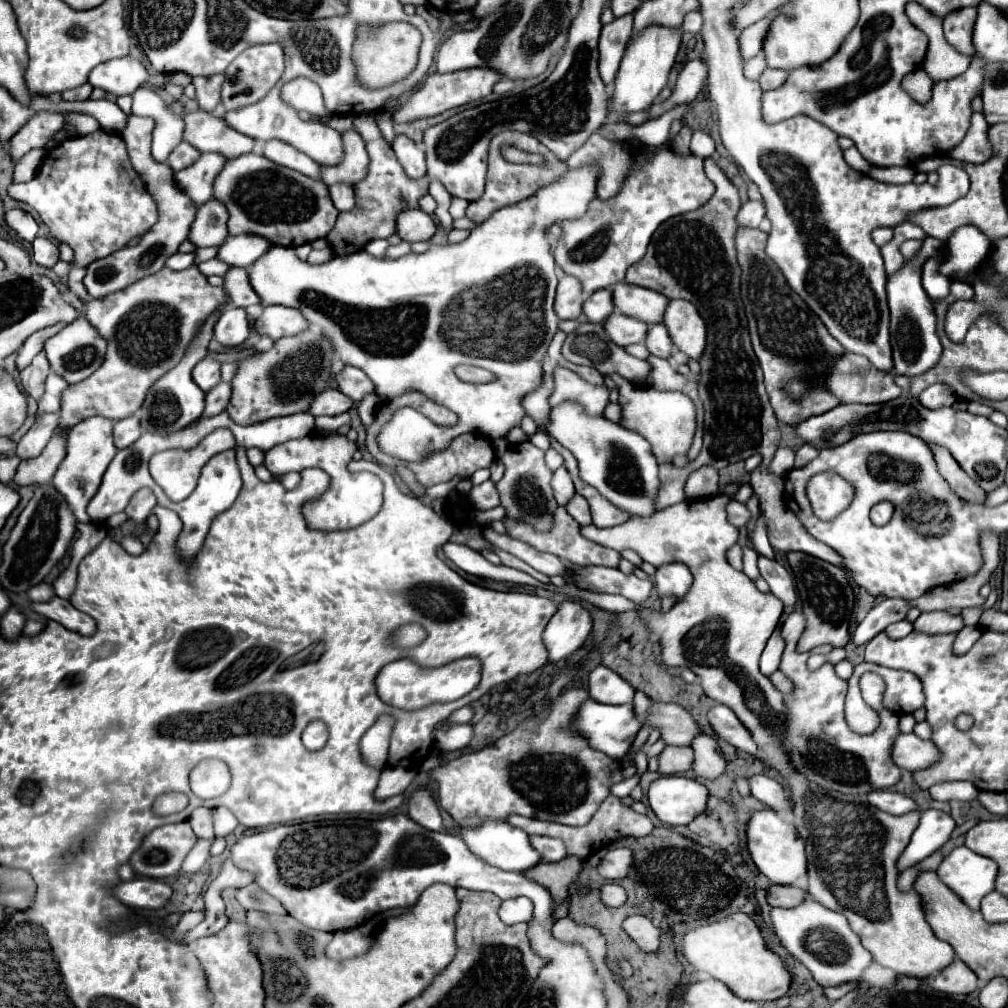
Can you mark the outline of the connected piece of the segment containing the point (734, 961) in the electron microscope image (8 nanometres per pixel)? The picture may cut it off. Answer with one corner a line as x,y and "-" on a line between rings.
734,913
734,915
724,917
722,921
708,923
708,925
702,925
702,927
694,929
694,931
688,931
684,935
682,951
684,951
684,957
698,971
704,971
704,973
712,975
714,979
724,981
730,987
730,991
734,991
734,995
738,995
742,999
748,999
748,1001
774,1001
774,999
784,997
788,993
788,989
790,989
792,975
784,967
784,961
774,951
770,951
766,947
764,937
762,937
758,925
746,913

